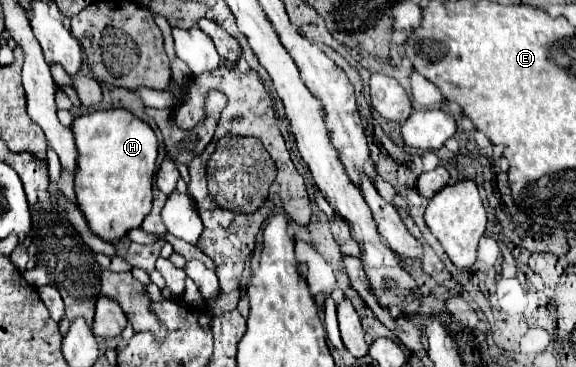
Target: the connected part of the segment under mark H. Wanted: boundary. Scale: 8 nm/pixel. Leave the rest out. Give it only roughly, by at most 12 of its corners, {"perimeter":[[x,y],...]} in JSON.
{"perimeter":[[128,110],[78,116],[76,202],[120,240],[152,210],[154,130]]}

